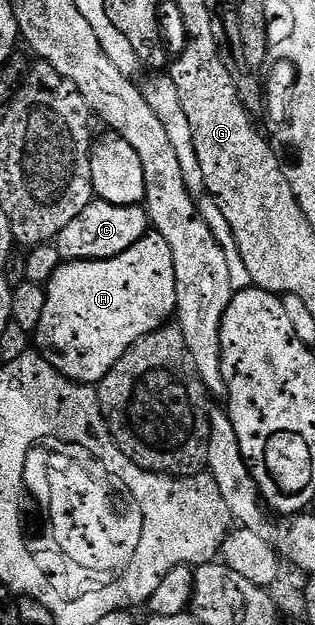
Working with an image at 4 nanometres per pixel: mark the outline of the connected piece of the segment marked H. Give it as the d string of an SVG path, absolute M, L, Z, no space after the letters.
M148 232L140 240L136 240L136 244L132 244L132 248L128 248L124 252L120 252L120 256L112 256L111 258L97 258L96 260L84 260L83 262L63 261L51 276L50 281L45 283L46 299L44 300L44 313L40 316L40 324L37 330L33 331L32 342L36 347L37 353L56 370L56 372L70 378L77 383L97 384L102 381L104 376L108 376L108 372L116 364L116 360L120 360L120 356L124 356L124 352L128 352L128 348L132 348L132 344L136 344L136 340L140 340L146 334L158 330L167 325L175 317L174 309L176 308L176 268L172 264L172 248L168 248L168 240L164 240L164 236L160 236L156 232Z

